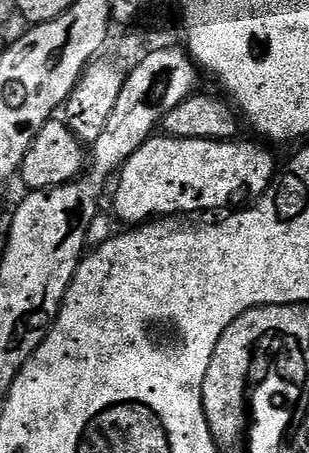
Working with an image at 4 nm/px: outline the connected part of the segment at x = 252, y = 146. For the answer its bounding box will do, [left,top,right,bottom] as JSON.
[113,133,275,225]

